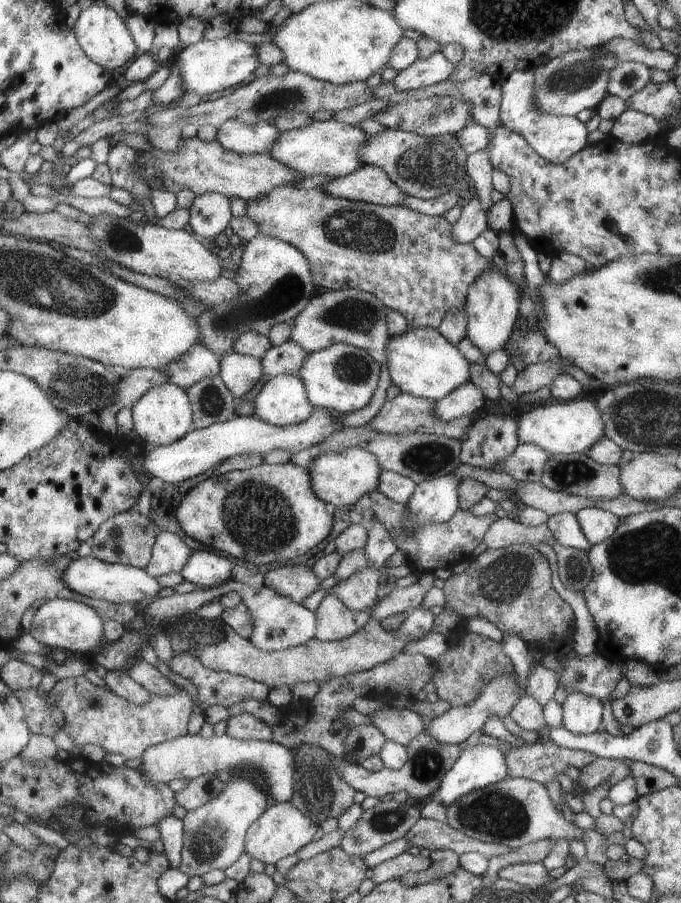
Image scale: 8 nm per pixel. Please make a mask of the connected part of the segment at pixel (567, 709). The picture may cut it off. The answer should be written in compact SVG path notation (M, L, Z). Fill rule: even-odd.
M581 692L567 694L563 704L562 726L580 736L588 736L602 729L602 702Z

